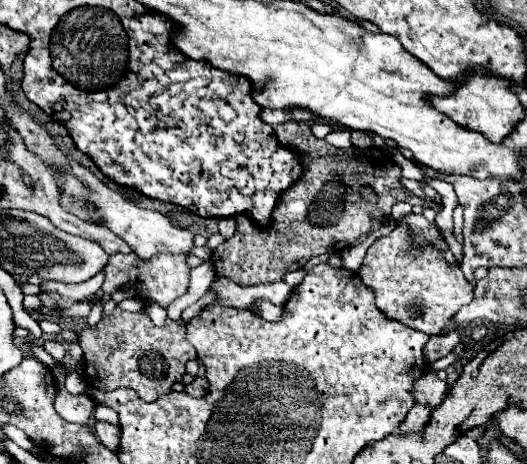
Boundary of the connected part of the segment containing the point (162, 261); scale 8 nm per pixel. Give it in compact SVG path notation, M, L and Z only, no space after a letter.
M158 254L152 256L150 260L138 260L138 256L112 256L104 268L106 272L106 280L102 290L106 294L116 292L118 288L132 288L136 286L136 290L140 290L144 300L150 302L158 302L160 306L168 308L168 304L172 300L176 300L178 296L182 296L188 290L188 280L190 280L190 268L186 264L186 256L182 254Z

